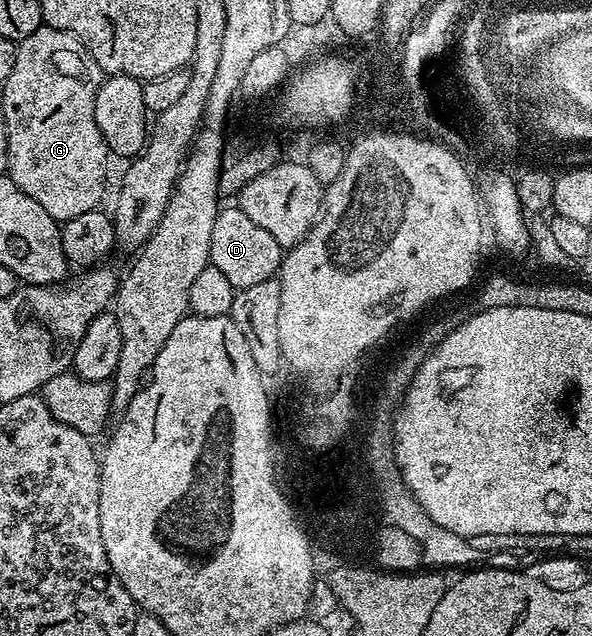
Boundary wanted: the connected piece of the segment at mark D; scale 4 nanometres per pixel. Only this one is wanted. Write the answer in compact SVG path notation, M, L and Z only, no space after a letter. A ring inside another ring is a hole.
M237 205L224 206L217 221L213 221L213 241L209 241L210 266L221 269L229 283L236 289L258 285L266 279L276 278L283 262L285 249L261 225L244 213Z

